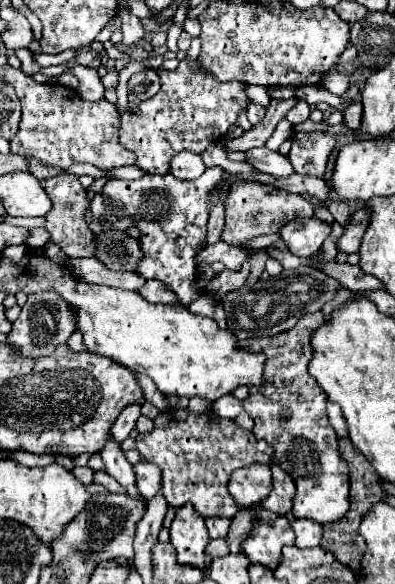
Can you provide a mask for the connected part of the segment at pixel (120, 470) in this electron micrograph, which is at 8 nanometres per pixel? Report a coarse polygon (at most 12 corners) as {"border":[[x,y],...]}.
{"border":[[112,436],[100,452],[106,472],[116,478],[132,498],[136,488],[132,464]]}

